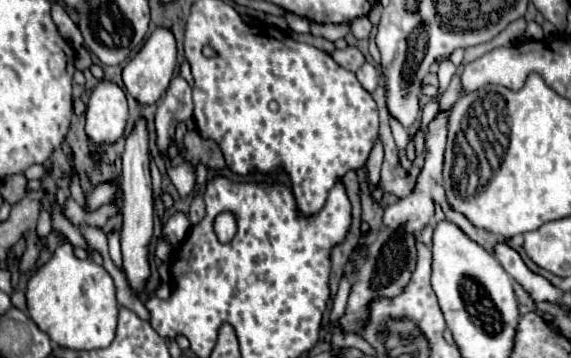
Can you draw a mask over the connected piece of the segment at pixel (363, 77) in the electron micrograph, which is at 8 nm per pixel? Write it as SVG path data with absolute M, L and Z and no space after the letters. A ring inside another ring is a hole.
M363 63L359 69L357 69L357 79L359 83L369 91L373 93L379 85L379 71L371 65L371 63Z

